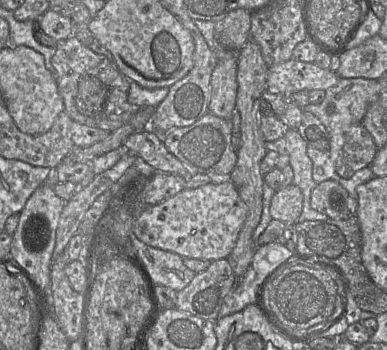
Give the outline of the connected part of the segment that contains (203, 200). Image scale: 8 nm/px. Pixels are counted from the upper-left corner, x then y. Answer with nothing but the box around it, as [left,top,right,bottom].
[133,180,246,262]

